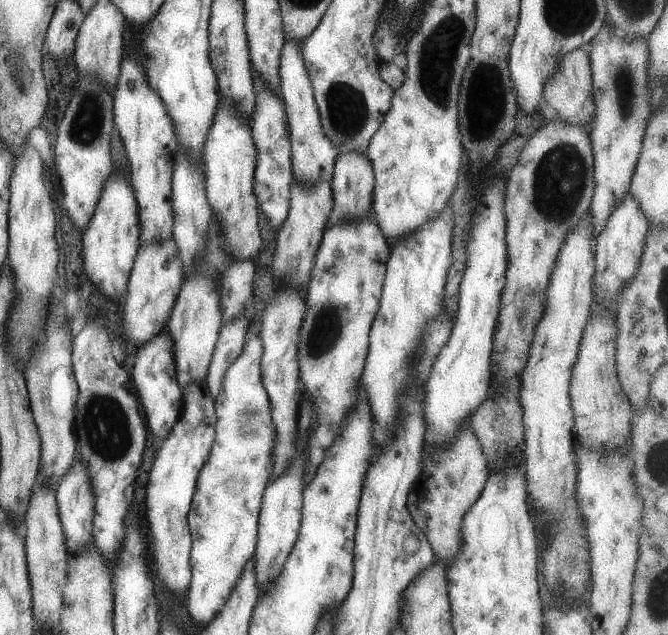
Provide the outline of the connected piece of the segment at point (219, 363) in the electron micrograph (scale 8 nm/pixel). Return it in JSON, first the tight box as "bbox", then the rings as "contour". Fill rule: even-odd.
{"bbox":[203,315,248,399],"contour":[[[243,315],[220,325],[218,339],[203,380],[207,392],[213,399],[220,393],[224,372],[243,348],[247,327],[248,321]]]}

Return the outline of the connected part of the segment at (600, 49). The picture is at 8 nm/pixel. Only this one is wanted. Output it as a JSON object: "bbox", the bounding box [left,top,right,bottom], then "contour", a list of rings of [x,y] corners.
{"bbox":[586,15,651,238],"contour":[[[607,15],[604,25],[586,46],[592,76],[592,99],[596,104],[596,112],[587,123],[594,168],[594,193],[588,208],[588,224],[590,236],[595,238],[603,230],[616,202],[629,192],[651,106],[648,99],[648,48],[645,39],[619,38],[610,28]]]}

